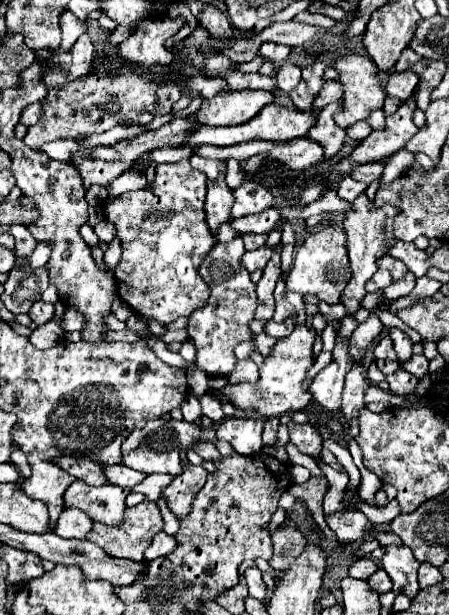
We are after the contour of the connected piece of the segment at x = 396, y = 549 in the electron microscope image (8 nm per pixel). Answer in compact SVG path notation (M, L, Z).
M386 546L386 554L382 558L382 568L388 572L394 584L394 594L406 594L414 598L418 594L418 572L420 562L412 556L412 550L408 546Z

